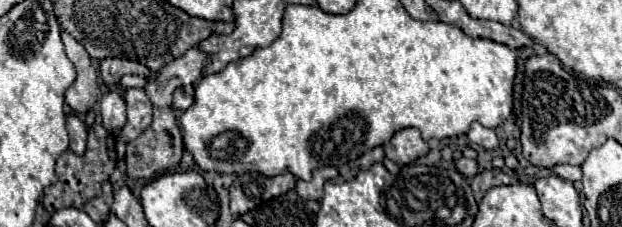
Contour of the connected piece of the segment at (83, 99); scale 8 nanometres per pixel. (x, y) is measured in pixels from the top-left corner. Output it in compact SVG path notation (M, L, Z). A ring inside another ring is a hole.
M61 33L61 39L65 43L67 57L71 59L71 63L77 69L77 79L67 89L65 101L71 107L71 111L75 111L77 115L85 115L87 111L93 109L93 105L99 99L97 71L91 65L91 59L89 59L89 55L87 55L87 51L85 51L85 47L81 43L71 39L71 35L67 35L67 33Z

